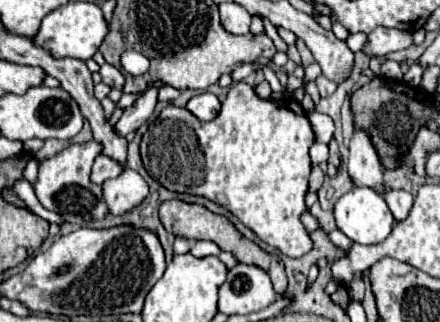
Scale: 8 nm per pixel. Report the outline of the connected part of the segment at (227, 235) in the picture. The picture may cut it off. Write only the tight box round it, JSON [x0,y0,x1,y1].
[159,199,287,293]

